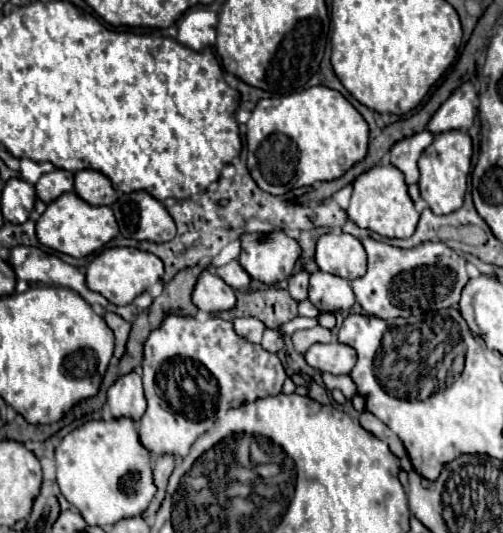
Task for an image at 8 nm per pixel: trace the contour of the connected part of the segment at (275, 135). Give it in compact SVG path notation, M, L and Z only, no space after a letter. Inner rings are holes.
M325 85L309 87L287 97L261 99L247 121L247 169L259 189L271 195L285 195L289 191L311 187L317 181L335 181L347 173L355 163L367 157L369 127L361 113L339 93Z

